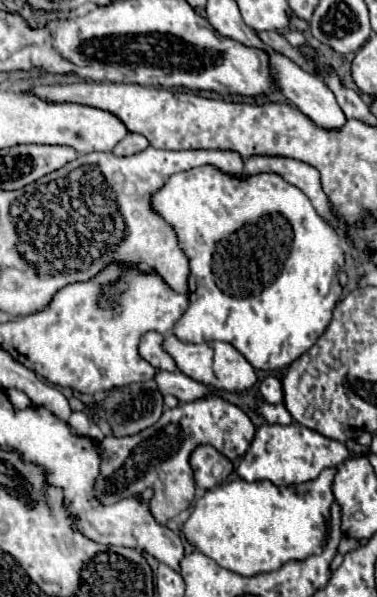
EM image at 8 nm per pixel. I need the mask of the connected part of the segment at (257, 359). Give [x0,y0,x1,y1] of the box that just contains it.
[152,166,344,370]

